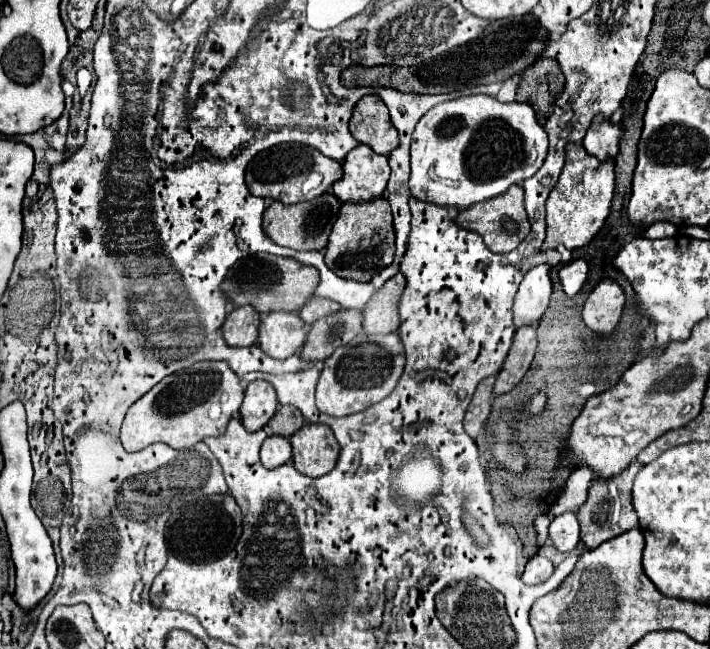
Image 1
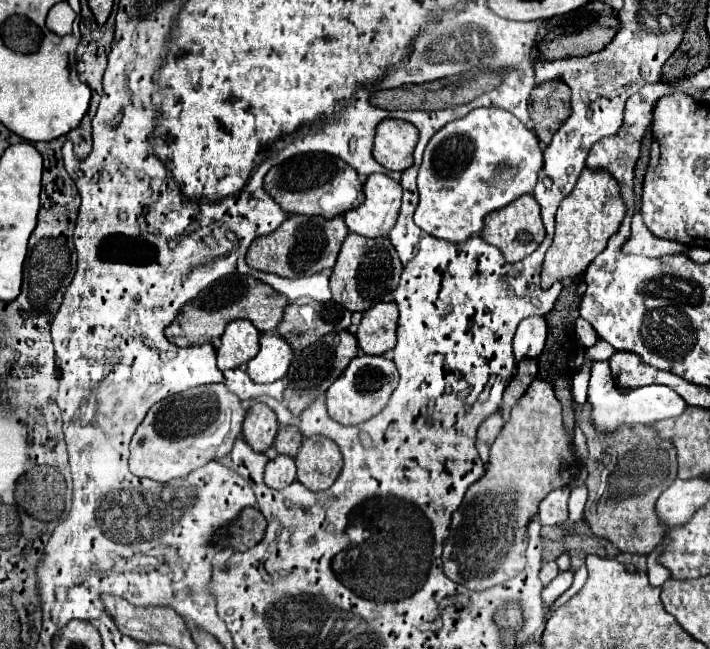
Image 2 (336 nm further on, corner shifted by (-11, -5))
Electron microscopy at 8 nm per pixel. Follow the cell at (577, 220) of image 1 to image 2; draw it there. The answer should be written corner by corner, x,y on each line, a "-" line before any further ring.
588,170
580,174
574,190
562,200
556,212
556,234
554,242
546,252
542,268
542,290
548,290
554,282
580,276
588,264
606,248
612,234
618,232
626,214
624,200
616,186
616,180
604,170

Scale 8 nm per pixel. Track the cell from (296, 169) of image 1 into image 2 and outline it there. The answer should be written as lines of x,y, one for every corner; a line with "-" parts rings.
302,154
274,166
264,178
264,188
288,214
334,218
362,204
362,182
356,170
330,154

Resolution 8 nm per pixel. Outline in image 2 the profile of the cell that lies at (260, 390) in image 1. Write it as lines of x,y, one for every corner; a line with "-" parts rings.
254,404
246,418
244,418
244,426
242,426
242,434
244,440
252,446
252,450
256,452
266,452
276,434
278,434
278,422
276,422
276,414
272,414
272,410
264,404

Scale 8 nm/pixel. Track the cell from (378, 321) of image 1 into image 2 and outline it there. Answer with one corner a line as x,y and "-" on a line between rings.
380,302
364,312
356,340
358,348
364,354
380,356
396,346
396,322
398,322
398,308
394,302
386,304

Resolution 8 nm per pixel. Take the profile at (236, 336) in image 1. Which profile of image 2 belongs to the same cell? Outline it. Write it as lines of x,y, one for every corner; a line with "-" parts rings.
234,320
226,326
220,348
216,350
218,356
218,368
230,370
240,368
248,360
252,360
258,354
258,338
260,332
254,328
248,320

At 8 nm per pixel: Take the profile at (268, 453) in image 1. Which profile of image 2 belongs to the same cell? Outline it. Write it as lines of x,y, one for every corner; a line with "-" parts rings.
280,454
280,456
276,456
274,460
270,460
270,462
266,464
264,482
266,482
270,488
274,488
274,490
292,484
294,478
296,478
296,464
294,464
294,458
292,458
292,456

